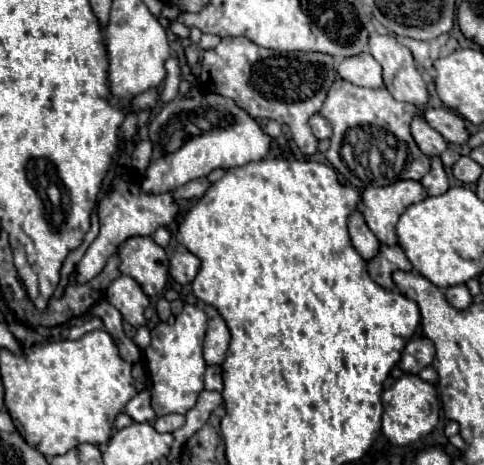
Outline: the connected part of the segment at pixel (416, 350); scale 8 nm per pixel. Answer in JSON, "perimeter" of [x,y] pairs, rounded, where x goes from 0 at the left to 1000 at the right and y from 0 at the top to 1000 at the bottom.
{"perimeter":[[[853,723],[841,735],[841,748],[833,753],[824,783],[837,800],[866,804],[895,778],[895,766],[899,766],[899,744],[890,740],[890,731],[878,723]]]}

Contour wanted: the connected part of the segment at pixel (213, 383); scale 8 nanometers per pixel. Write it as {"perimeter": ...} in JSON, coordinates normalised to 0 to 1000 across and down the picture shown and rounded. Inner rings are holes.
{"perimeter":[[[428,787],[424,796],[424,839],[452,839],[457,843],[461,822],[457,822],[457,787]]]}

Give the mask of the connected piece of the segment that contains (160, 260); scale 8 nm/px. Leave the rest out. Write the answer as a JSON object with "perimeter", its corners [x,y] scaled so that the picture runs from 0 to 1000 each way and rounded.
{"perimeter":[[[308,508],[267,512],[246,533],[246,581],[258,594],[271,594],[291,624],[316,641],[324,637],[349,594],[349,559],[333,529],[316,520]]]}

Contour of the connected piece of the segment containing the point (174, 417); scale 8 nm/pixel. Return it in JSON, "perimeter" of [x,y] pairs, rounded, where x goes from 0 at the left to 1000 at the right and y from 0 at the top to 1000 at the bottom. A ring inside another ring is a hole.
{"perimeter":[[[345,890],[345,895],[329,895],[320,903],[320,925],[324,929],[362,929],[378,912],[382,912],[382,895],[378,890]]]}

